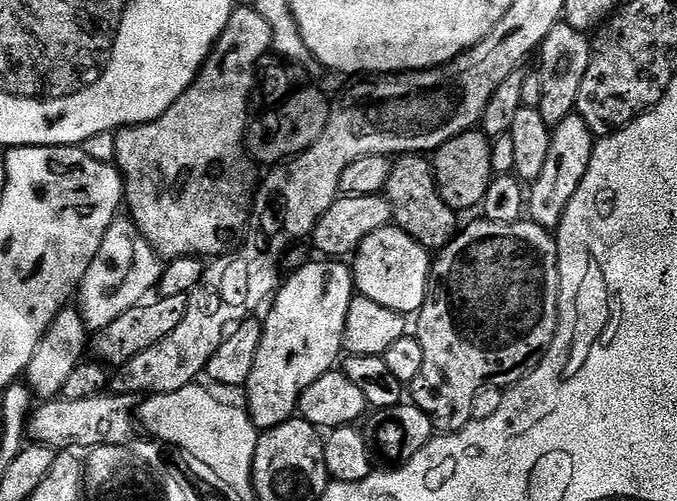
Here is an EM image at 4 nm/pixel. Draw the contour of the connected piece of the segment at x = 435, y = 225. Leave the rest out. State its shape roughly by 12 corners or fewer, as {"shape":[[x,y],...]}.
{"shape":[[404,154],[386,195],[395,223],[429,250],[458,231],[431,159]]}

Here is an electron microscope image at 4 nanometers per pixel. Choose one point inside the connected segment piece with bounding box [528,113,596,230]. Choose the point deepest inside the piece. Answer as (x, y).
(571, 151)

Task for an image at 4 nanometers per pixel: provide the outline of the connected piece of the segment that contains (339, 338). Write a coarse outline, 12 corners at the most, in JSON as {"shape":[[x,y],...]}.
{"shape":[[354,272],[281,283],[246,385],[257,429],[293,419],[342,356]]}

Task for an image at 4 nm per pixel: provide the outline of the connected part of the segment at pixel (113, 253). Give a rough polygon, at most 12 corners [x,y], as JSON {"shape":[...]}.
{"shape":[[113,220],[78,289],[89,330],[159,285],[162,257]]}

